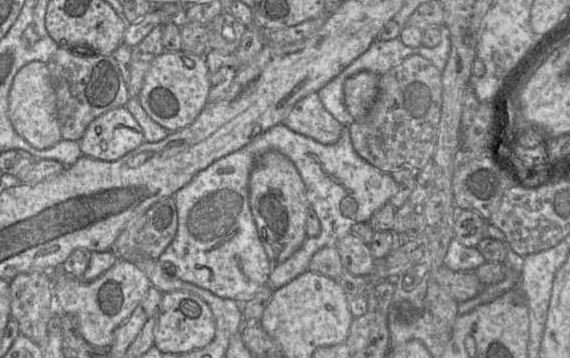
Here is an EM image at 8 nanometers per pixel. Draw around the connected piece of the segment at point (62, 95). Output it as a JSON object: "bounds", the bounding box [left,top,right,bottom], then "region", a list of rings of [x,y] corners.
{"bounds":[47,47,129,141],"region":[[[59,47],[47,63],[57,98],[57,117],[62,138],[80,141],[88,125],[103,113],[129,100],[129,92],[113,55],[75,54]]]}

